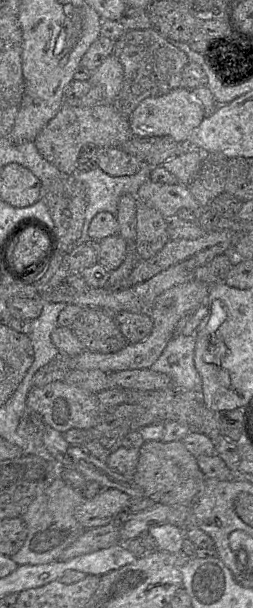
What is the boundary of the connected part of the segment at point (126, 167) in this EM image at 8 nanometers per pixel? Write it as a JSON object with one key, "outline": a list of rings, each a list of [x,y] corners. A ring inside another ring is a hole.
{"outline":[[[98,147],[97,163],[102,171],[113,177],[131,176],[141,168],[137,158],[113,147]]]}

